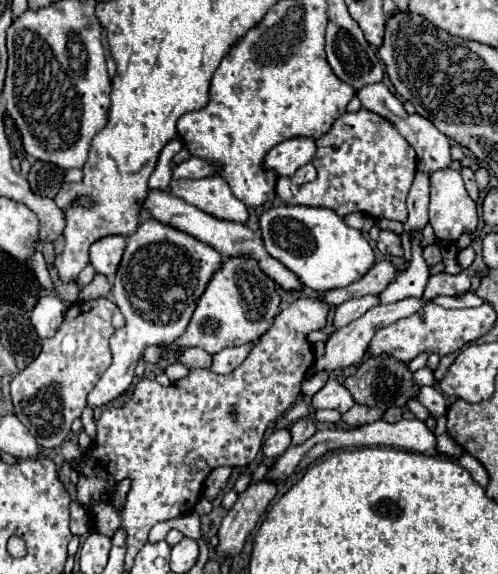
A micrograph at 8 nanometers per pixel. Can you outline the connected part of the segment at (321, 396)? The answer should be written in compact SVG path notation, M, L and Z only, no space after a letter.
M328 378L324 388L314 394L312 406L316 410L318 408L332 408L332 410L338 410L338 412L346 412L348 408L354 406L354 398L344 388L344 384L340 384L336 378Z

